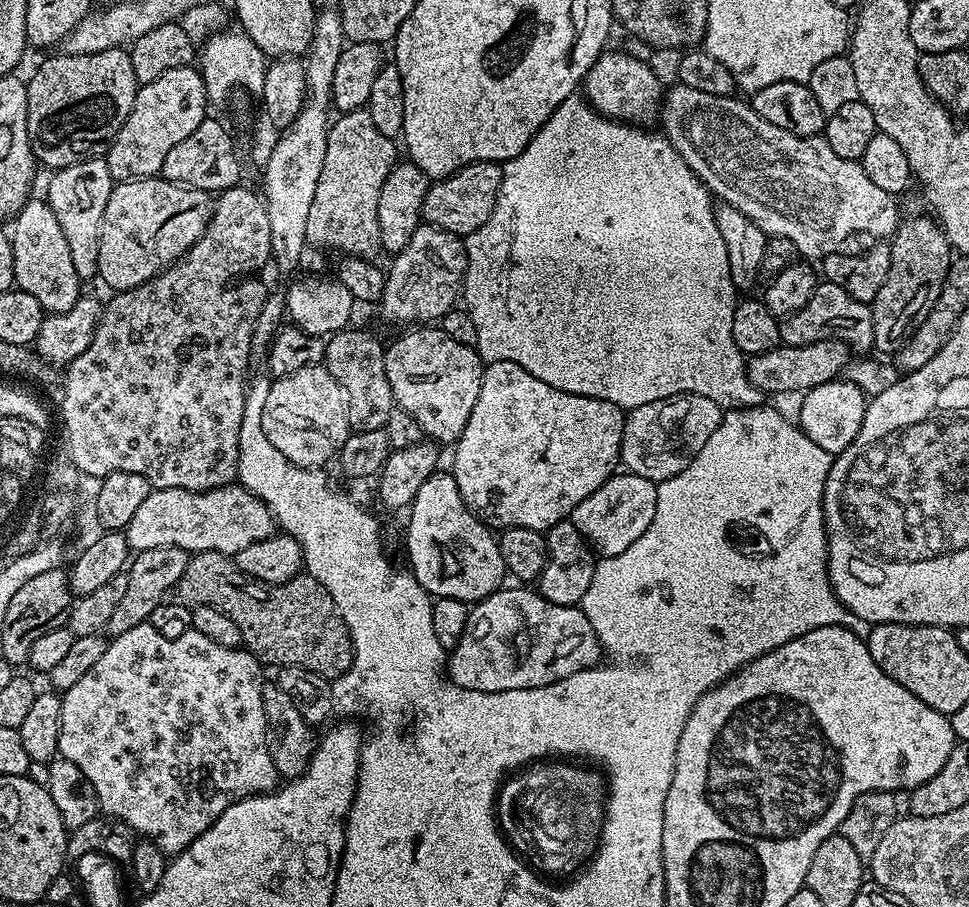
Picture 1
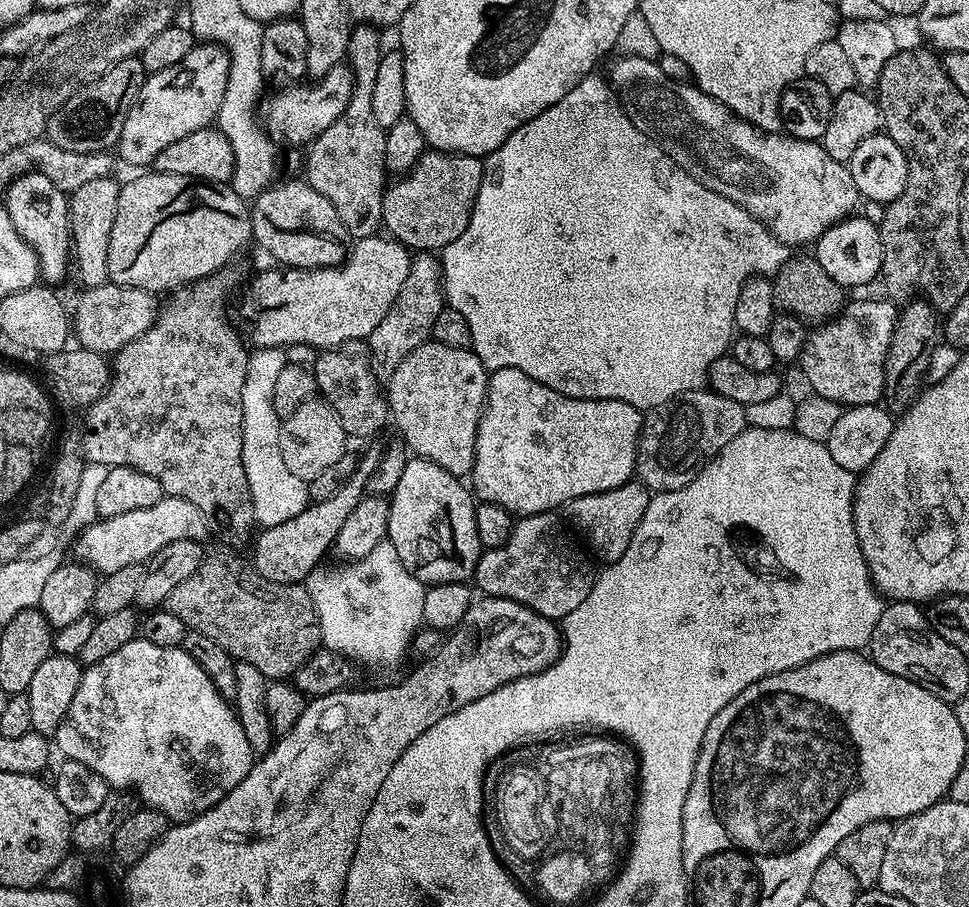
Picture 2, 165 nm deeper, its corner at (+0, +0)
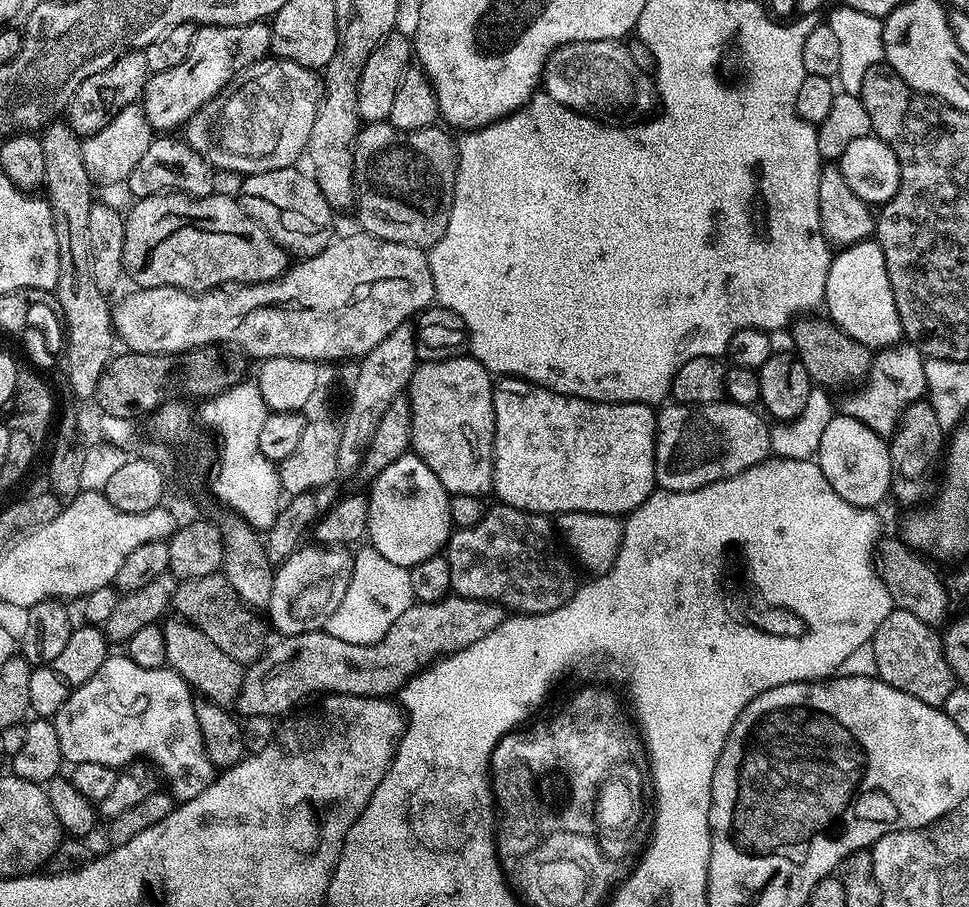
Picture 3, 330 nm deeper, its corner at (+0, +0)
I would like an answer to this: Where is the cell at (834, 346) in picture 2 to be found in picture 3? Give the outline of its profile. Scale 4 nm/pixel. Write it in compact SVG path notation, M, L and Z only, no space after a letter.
M897 342L879 349L873 355L872 367L869 368L866 379L857 387L861 388L850 393L840 406L838 404L839 411L850 418L858 418L858 422L870 426L870 430L879 436L890 437L896 431L906 406L927 393L925 359L913 344L907 342Z

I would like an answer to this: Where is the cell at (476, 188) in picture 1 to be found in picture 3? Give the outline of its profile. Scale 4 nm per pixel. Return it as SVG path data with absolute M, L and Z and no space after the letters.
M387 122L361 127L352 153L363 231L386 242L425 250L435 246L446 234L454 202L458 144L451 135L440 126L413 132L399 132Z

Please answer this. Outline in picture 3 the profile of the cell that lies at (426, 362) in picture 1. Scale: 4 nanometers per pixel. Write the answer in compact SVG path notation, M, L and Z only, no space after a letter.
M465 354L455 356L449 360L426 360L417 363L416 368L412 371L412 381L408 383L406 395L408 405L412 411L412 446L411 451L420 457L422 462L426 462L426 466L430 466L430 470L434 470L434 475L438 477L438 482L442 482L442 486L452 496L458 494L470 494L471 496L487 497L493 491L492 475L494 474L494 462L492 455L494 454L494 438L496 437L496 419L494 418L494 398L492 397L492 389L494 387L493 373L487 372L485 368L472 359L471 355Z

